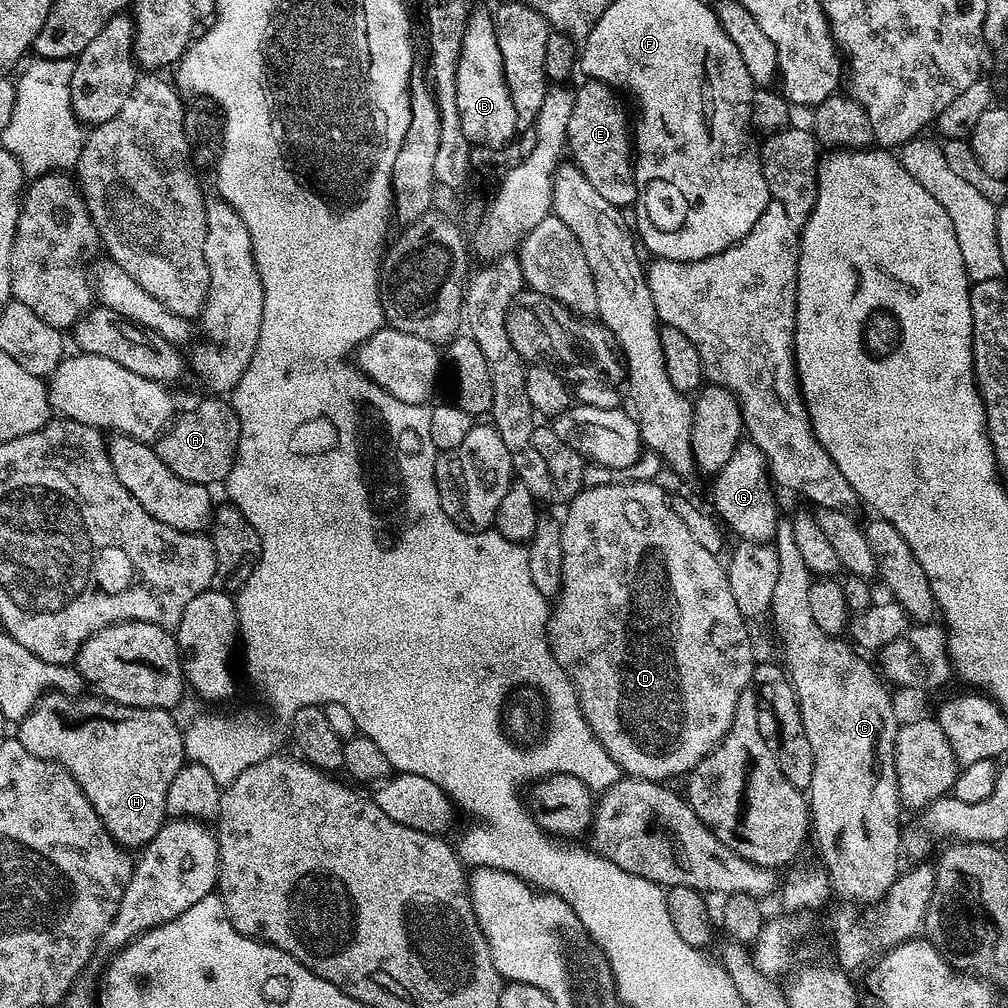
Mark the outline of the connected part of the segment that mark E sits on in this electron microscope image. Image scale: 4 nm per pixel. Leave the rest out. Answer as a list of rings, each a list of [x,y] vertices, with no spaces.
[[[589,79],[575,89],[573,113],[570,114],[567,151],[572,152],[571,159],[590,178],[590,184],[606,202],[621,210],[635,205],[638,200],[638,185],[634,167],[634,132],[628,128],[628,116],[624,113],[624,104],[615,96],[609,85],[596,79]]]

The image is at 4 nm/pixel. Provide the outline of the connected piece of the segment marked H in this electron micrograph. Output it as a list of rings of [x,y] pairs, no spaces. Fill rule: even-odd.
[[[52,694],[41,699],[19,721],[18,738],[30,754],[61,764],[72,775],[82,794],[86,794],[90,806],[94,806],[98,818],[102,818],[106,830],[121,848],[143,849],[166,822],[166,794],[186,763],[184,732],[176,725],[173,713],[167,708],[131,708],[125,704],[111,703],[96,694],[92,694],[89,700],[72,699],[76,698],[68,694]],[[64,712],[84,712],[85,720],[64,720]]]

